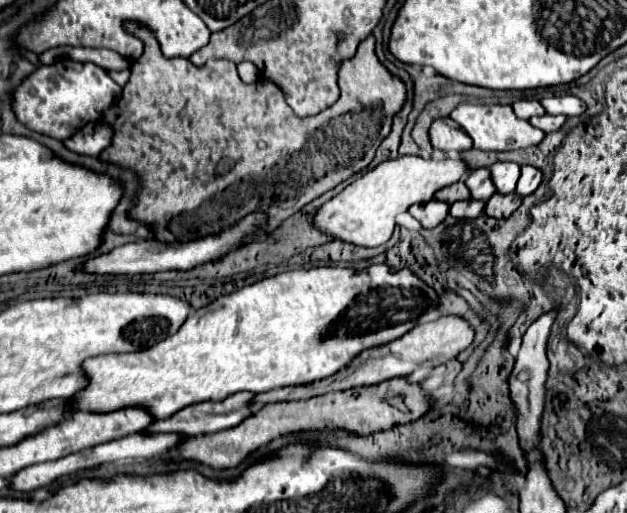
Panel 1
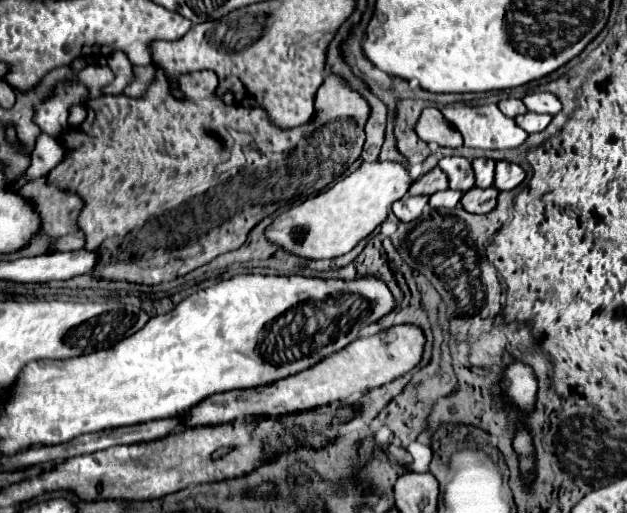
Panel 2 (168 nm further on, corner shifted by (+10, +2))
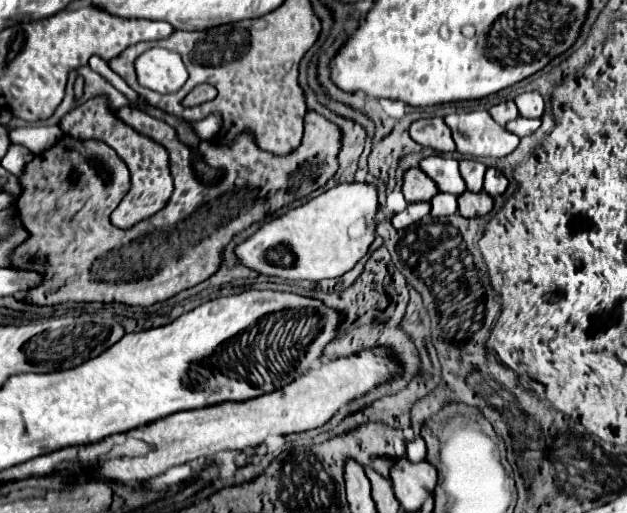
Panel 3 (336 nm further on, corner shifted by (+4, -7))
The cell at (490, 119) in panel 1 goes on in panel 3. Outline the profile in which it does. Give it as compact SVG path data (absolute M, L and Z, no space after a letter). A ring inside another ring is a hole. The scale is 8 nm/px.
M488 111L446 115L444 121L452 129L456 151L464 155L506 157L520 143L520 139L498 125Z

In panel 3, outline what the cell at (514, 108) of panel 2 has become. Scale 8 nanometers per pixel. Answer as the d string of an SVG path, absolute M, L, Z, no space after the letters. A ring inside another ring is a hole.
M504 101L504 103L498 103L498 105L490 107L490 115L492 115L492 119L494 119L496 123L500 123L500 125L506 125L508 121L520 117L514 101Z

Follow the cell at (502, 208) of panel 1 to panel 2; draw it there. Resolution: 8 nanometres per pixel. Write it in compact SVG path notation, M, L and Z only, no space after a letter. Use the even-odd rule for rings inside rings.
M472 188L462 196L462 206L472 214L488 214L496 208L498 194L500 194L500 190L496 190L496 188L488 188L488 190Z

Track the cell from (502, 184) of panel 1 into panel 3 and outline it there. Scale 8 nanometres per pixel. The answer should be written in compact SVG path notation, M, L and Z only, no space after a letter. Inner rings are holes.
M462 159L458 161L462 179L466 183L466 189L472 193L480 193L482 191L482 183L484 183L484 173L486 173L486 165L482 165L480 161L472 161L472 159Z

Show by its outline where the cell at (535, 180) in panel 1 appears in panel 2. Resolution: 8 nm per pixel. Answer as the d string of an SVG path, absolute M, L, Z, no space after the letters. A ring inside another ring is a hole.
M496 162L496 178L494 178L494 186L498 190L514 190L518 188L526 178L526 172L522 166L512 164L512 162Z

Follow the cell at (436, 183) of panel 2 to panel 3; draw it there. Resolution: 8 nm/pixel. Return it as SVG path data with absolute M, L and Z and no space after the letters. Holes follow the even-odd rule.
M410 167L408 171L404 171L402 193L408 203L418 203L418 201L430 201L438 193L438 187L426 173L422 173L416 167Z

